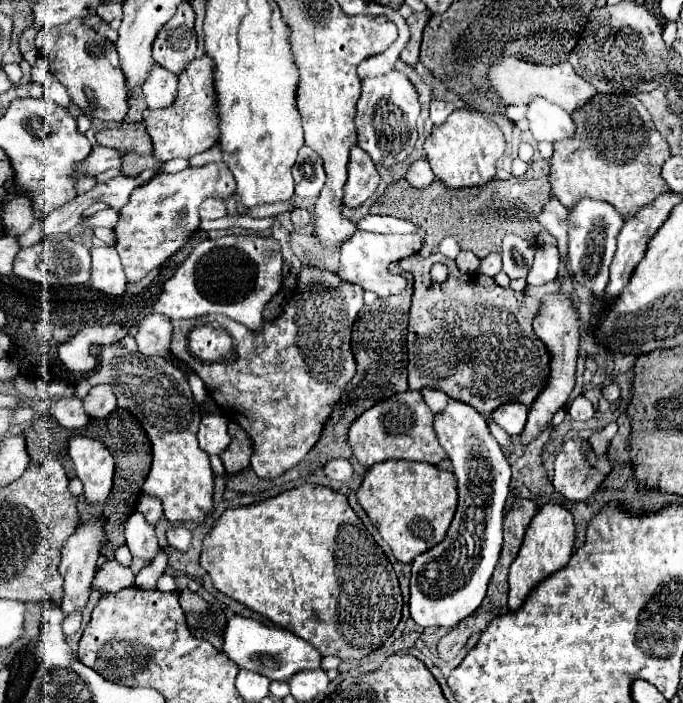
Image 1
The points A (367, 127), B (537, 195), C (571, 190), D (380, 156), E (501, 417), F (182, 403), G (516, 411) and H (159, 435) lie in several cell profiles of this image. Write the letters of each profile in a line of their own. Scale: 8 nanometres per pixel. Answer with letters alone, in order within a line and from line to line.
A D
B
C
E G
F H

